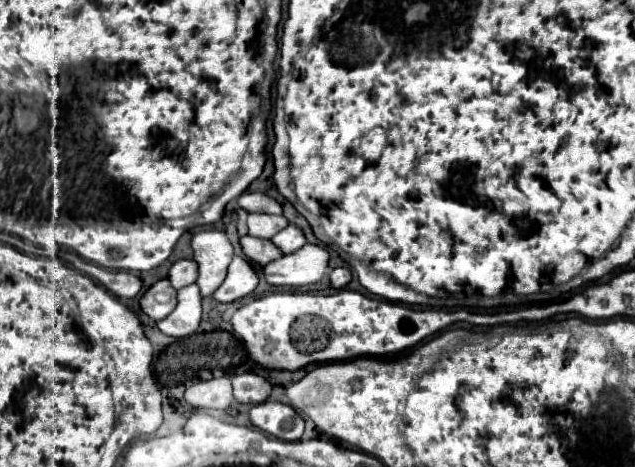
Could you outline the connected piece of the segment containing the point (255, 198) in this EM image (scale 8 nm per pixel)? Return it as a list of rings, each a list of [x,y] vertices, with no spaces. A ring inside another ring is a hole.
[[[243,193],[239,197],[239,207],[245,209],[247,213],[271,213],[271,215],[283,215],[283,209],[281,205],[265,195],[265,193]]]

